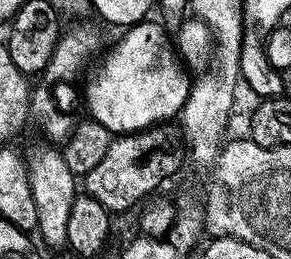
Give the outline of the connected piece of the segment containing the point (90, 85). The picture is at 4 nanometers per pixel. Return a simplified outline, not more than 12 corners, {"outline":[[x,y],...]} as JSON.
{"outline":[[158,21],[124,29],[87,82],[115,136],[182,111],[192,75]]}

